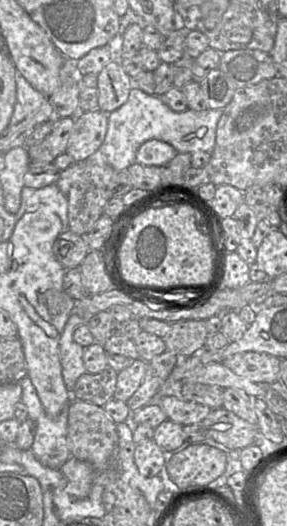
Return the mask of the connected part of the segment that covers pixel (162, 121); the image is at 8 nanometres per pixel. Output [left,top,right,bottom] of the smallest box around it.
[85,87,222,172]

